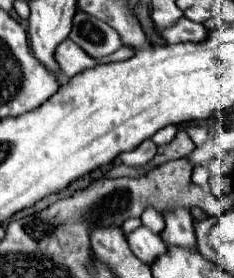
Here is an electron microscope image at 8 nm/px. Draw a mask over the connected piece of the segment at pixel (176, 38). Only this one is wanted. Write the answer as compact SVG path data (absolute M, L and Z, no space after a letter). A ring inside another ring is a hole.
M181 16L177 20L175 26L167 28L161 32L161 36L169 42L169 44L179 44L179 42L203 42L209 36L209 30L203 24L191 22L189 18Z

